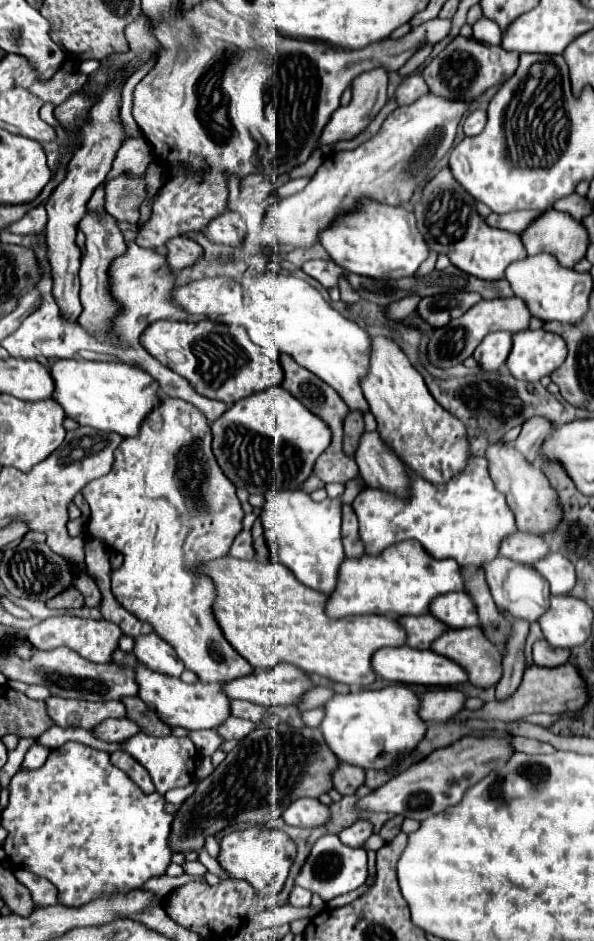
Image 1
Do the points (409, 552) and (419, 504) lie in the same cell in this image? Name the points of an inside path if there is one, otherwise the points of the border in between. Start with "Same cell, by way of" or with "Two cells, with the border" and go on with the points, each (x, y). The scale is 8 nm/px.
Two cells, with the border (382, 554), (386, 547), (411, 540), (418, 542), (419, 546), (422, 546), (423, 550), (426, 550), (427, 554), (431, 555), (431, 558), (436, 559)

